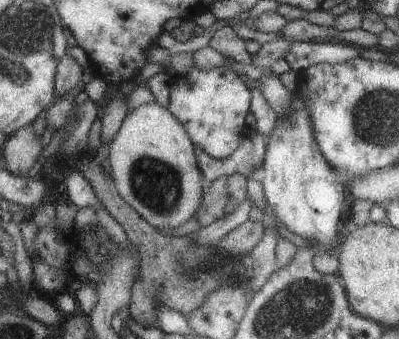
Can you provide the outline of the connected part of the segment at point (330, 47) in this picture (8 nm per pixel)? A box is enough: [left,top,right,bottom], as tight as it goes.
[285,41,361,72]

